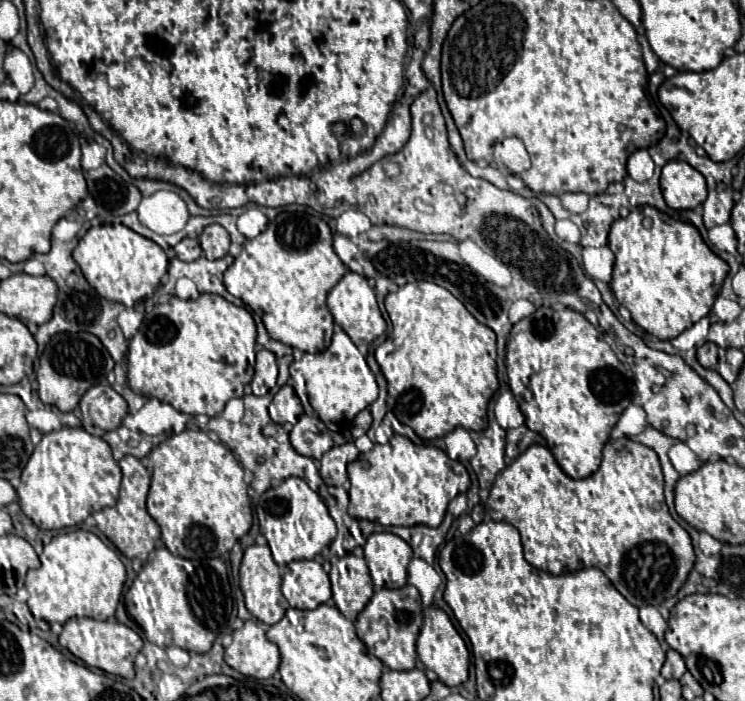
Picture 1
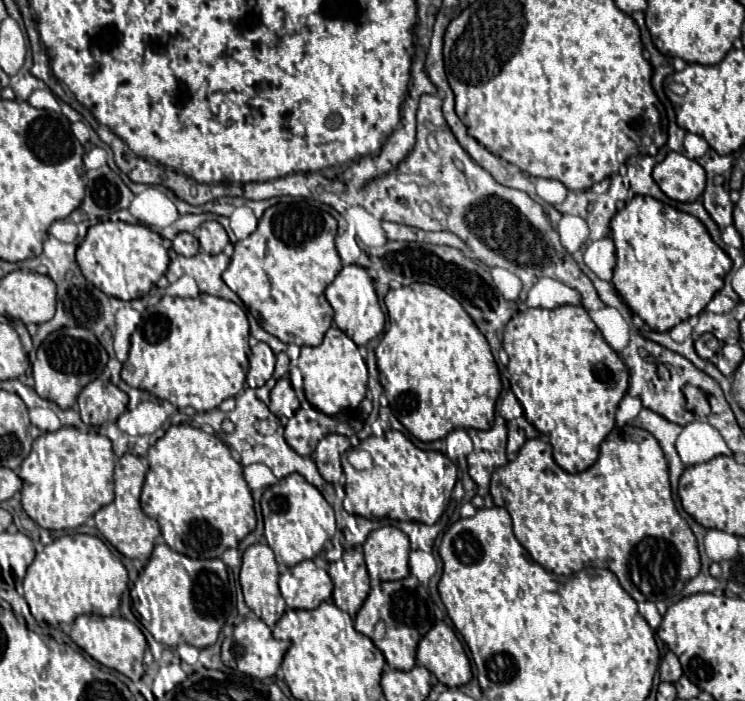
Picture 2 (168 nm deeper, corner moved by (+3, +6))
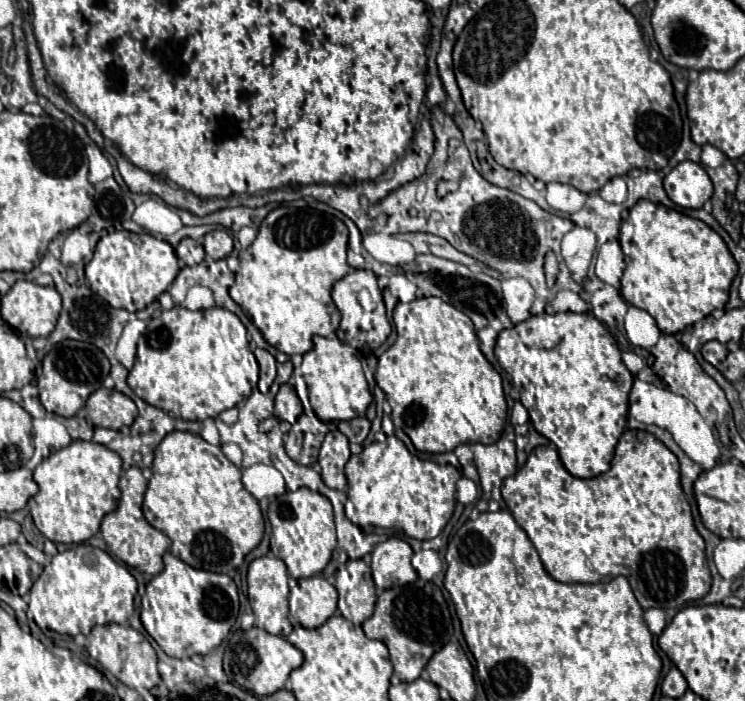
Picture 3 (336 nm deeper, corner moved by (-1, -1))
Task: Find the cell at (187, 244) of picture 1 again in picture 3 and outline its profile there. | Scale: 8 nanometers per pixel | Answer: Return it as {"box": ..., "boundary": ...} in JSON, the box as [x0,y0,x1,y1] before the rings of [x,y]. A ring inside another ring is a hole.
{"box":[176,238,204,266],"boundary":[[[184,238],[178,248],[176,248],[176,256],[184,266],[196,266],[204,260],[204,248],[200,240],[192,240],[192,238]]]}

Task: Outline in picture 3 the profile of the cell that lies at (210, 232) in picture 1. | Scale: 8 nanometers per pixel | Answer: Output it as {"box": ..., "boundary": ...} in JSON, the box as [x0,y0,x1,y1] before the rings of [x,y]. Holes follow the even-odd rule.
{"box":[202,228,232,260],"boundary":[[[218,228],[218,230],[212,230],[212,232],[208,232],[204,236],[202,246],[204,246],[204,250],[206,250],[206,254],[210,258],[220,260],[220,258],[230,256],[230,252],[232,252],[232,236],[226,230]]]}

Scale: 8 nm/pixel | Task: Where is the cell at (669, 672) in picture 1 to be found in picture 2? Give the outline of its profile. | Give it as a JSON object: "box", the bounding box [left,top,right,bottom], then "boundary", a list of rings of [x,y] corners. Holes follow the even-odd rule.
{"box":[660,653,682,683],"boundary":[[[666,653],[666,657],[662,659],[660,663],[660,679],[662,681],[668,681],[668,683],[676,683],[682,675],[682,667],[680,667],[680,661],[676,659],[674,653]]]}

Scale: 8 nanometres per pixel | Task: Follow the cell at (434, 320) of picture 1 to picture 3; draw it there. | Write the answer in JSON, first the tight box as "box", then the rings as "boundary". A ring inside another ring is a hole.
{"box":[376,298,506,454],"boundary":[[[416,298],[408,304],[398,302],[392,314],[398,338],[396,342],[378,358],[376,384],[384,390],[386,400],[392,408],[392,422],[402,428],[416,450],[442,454],[454,450],[458,444],[492,444],[500,438],[506,422],[506,398],[502,390],[502,378],[494,366],[480,352],[480,342],[472,320],[446,304],[440,298]]]}

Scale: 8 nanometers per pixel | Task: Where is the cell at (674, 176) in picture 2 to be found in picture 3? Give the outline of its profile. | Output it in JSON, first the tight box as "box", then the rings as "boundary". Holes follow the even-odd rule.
{"box":[664,162,712,208],"boundary":[[[680,162],[666,178],[664,190],[668,198],[682,208],[702,208],[712,196],[712,180],[704,166],[696,162]]]}

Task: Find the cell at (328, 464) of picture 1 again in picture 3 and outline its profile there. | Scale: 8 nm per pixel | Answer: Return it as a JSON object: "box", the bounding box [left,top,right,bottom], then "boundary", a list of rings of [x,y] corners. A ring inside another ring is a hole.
{"box":[318,430,350,490],"boundary":[[[334,430],[328,432],[322,448],[320,448],[320,458],[318,464],[322,468],[322,480],[336,490],[344,490],[346,488],[346,476],[344,476],[344,466],[350,460],[350,448],[348,448],[348,438]]]}

